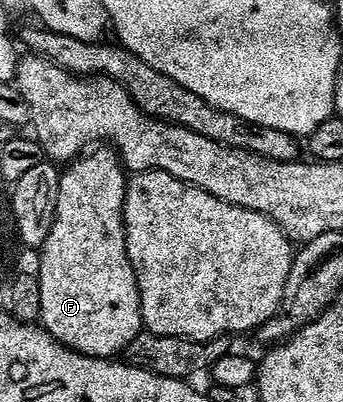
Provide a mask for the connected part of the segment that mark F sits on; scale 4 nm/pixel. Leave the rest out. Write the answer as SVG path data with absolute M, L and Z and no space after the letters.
M96 145L85 150L67 164L68 168L60 171L60 184L56 190L56 208L50 225L50 233L46 241L38 248L40 255L40 271L38 278L41 289L41 311L39 322L45 331L49 331L59 343L72 351L80 351L84 355L101 357L116 357L123 352L124 346L142 329L140 321L140 294L136 284L136 270L128 256L128 246L124 240L124 188L126 186L126 171L120 162L120 156L108 145Z

